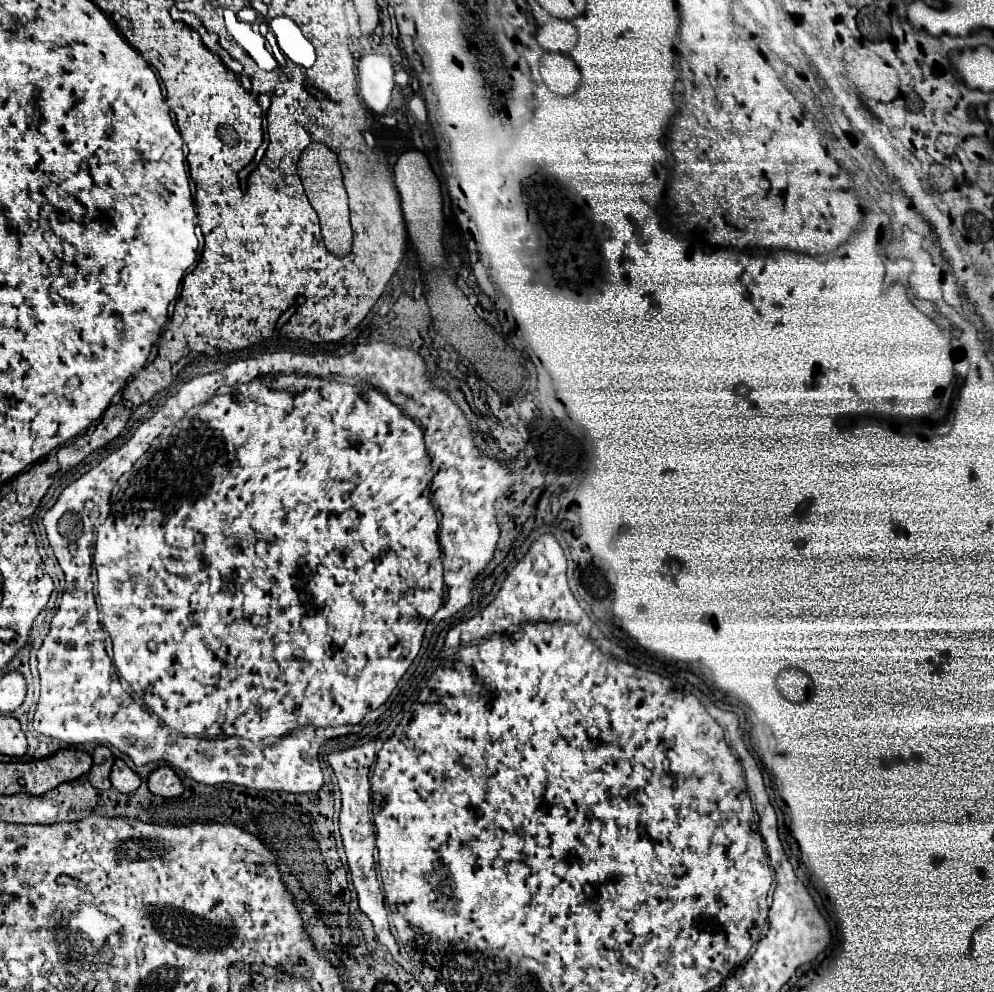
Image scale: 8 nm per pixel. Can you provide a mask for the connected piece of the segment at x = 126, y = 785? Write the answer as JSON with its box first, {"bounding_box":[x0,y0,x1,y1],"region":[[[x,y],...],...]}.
{"bounding_box":[110,758,140,792],"region":[[[120,758],[114,762],[112,766],[112,772],[110,772],[110,780],[112,780],[112,786],[118,790],[118,792],[134,792],[138,786],[140,786],[140,778],[136,772],[132,772]]]}

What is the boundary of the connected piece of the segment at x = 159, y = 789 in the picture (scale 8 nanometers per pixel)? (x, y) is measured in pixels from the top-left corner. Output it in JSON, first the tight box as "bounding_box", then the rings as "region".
{"bounding_box":[148,766,184,798],"region":[[[164,766],[164,768],[150,772],[148,790],[152,794],[164,796],[164,798],[178,798],[184,792],[184,786],[182,786],[182,780],[178,778],[178,774],[172,768]]]}

